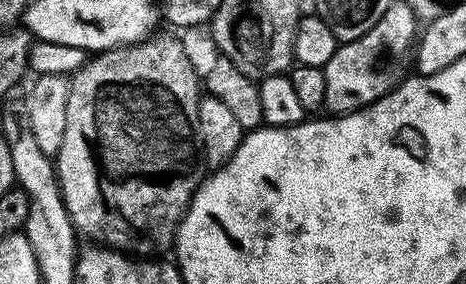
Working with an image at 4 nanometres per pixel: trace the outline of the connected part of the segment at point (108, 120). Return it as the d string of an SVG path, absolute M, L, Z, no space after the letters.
M155 33L150 38L133 43L127 47L114 47L111 51L97 52L87 58L79 71L75 71L68 86L68 126L64 129L64 145L60 145L56 156L58 185L62 189L62 200L74 222L75 231L83 236L91 235L95 244L109 247L123 253L145 253L150 257L158 257L161 251L170 251L174 239L178 235L178 226L184 216L196 189L204 178L204 160L202 142L198 132L198 101L200 98L200 75L194 72L194 63L186 52L186 47L178 39L170 35Z

